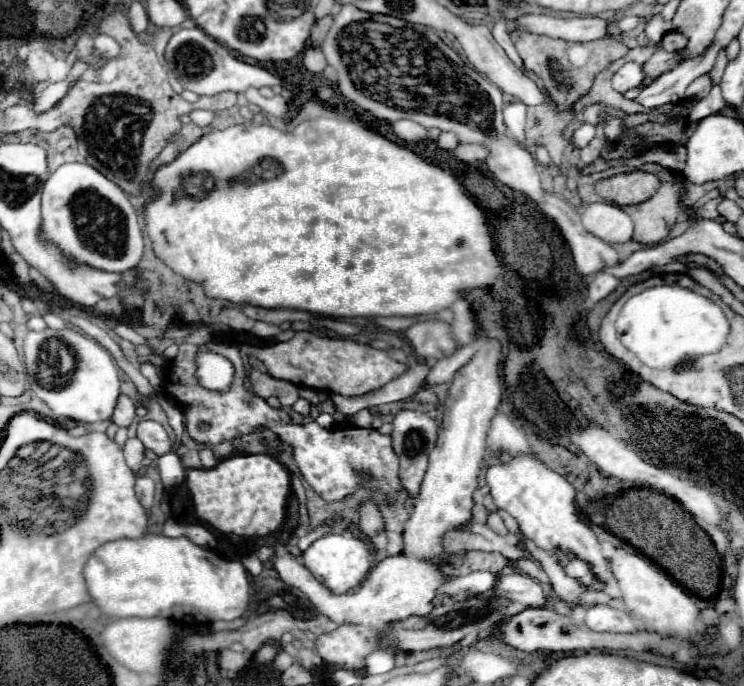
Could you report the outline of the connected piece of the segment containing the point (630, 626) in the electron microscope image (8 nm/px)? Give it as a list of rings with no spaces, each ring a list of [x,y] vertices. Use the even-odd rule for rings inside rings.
[[[611,606],[587,608],[585,624],[595,632],[635,632],[637,622],[623,610]]]

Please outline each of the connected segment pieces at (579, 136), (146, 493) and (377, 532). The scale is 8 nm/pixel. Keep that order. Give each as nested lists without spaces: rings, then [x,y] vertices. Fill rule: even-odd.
[[[581,124],[575,132],[573,132],[573,148],[585,148],[591,140],[593,140],[593,134],[595,134],[595,126],[591,124]]]
[[[139,476],[137,478],[137,484],[135,484],[135,492],[137,492],[137,498],[141,502],[141,506],[147,510],[147,516],[151,516],[151,508],[155,504],[155,482],[147,476]]]
[[[365,502],[361,508],[361,520],[359,520],[359,528],[361,532],[369,538],[369,542],[373,544],[375,548],[375,556],[377,560],[383,558],[387,552],[385,552],[385,546],[387,546],[387,538],[385,538],[385,530],[383,530],[383,518],[381,518],[381,512],[377,508],[377,504],[371,504],[371,502]]]

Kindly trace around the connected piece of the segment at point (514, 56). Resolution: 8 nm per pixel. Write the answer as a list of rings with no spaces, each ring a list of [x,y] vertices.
[[[497,20],[497,22],[493,24],[493,28],[491,28],[491,34],[493,34],[495,42],[497,42],[497,44],[507,52],[507,56],[513,60],[513,64],[519,66],[519,68],[523,68],[523,62],[521,62],[519,54],[515,52],[515,46],[513,46],[513,42],[511,42],[511,38],[509,38],[507,22],[505,22],[505,20]]]

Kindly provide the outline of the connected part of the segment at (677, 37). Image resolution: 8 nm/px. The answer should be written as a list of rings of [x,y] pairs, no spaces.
[[[667,32],[661,40],[661,46],[665,50],[681,50],[687,46],[687,38],[681,32]]]

